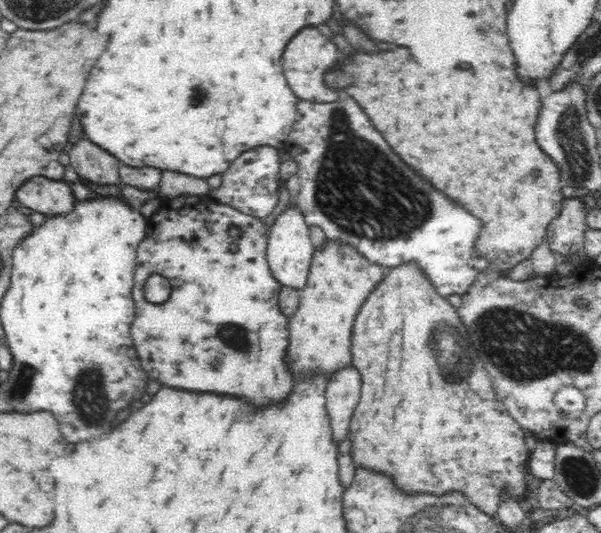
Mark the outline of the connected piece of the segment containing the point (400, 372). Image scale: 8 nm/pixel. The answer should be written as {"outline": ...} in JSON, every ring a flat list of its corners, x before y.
{"outline":[[407,261,394,267,387,268,383,280,367,296,363,307,356,315,353,324,353,334,351,334,351,364,355,365,361,373,361,396,359,404,351,418,349,434,352,440,351,455,355,461,355,468,365,467,371,471,387,473,395,482,397,488,403,489,405,493,431,493,443,494,443,492,453,492,459,490,467,494,467,499,477,505,483,513,495,517,500,496,503,493,513,495,515,499,521,500,527,487,525,473,527,472,528,458,530,451,525,444,525,431,520,424,508,414,507,407,496,395,492,386,491,376,483,366,483,360,479,359,479,352,475,350,475,345,469,338,467,327,463,326,463,320,457,313,458,309,451,306,449,300,437,292,433,283,427,279,427,275,421,271,419,264,415,261]]}

